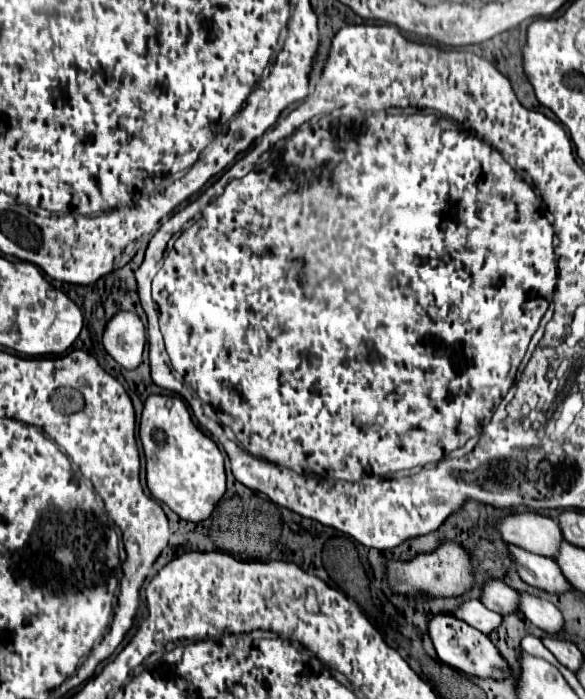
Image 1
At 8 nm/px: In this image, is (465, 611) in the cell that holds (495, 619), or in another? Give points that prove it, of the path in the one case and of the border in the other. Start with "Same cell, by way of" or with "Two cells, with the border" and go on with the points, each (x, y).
Same cell, by way of (480, 614)

